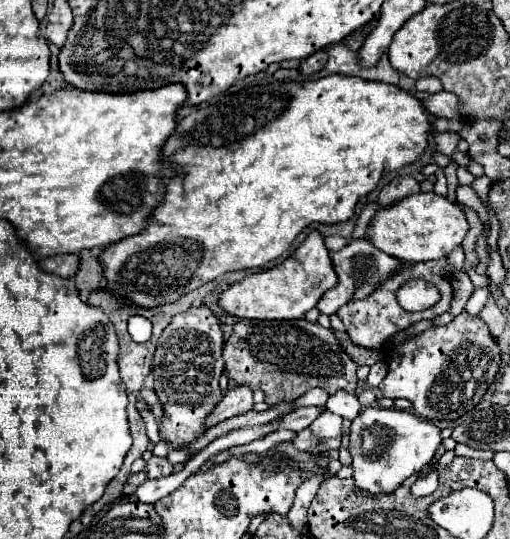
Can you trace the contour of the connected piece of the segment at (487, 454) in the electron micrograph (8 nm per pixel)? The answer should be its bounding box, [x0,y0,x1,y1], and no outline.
[455,445,493,459]

